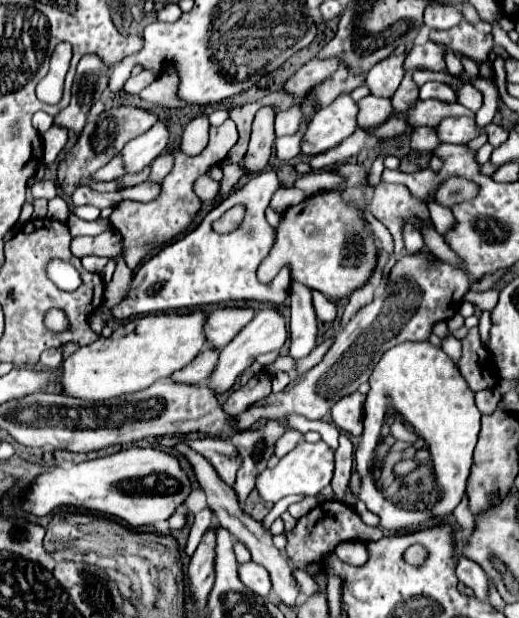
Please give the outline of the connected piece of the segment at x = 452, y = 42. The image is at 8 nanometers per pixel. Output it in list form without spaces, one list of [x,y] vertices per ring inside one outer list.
[[[465,21],[449,31],[431,31],[431,41],[443,43],[457,53],[465,53],[477,63],[487,61],[489,51],[493,49],[493,37],[481,33],[477,27]]]

